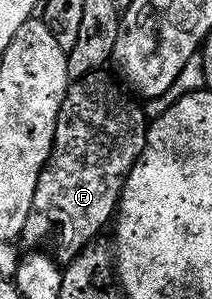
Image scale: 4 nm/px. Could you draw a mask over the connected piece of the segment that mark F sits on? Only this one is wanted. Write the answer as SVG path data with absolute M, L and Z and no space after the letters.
M104 70L91 72L69 87L68 96L58 114L52 153L40 176L34 206L30 210L30 218L26 218L26 230L22 230L20 235L22 244L28 250L47 250L61 266L72 264L74 258L78 258L82 250L86 250L86 246L90 246L90 242L103 233L100 231L113 223L124 187L128 185L128 175L139 162L148 141L150 121L144 115L143 107L139 103L136 105L131 100L133 97L123 87L120 89L116 85L115 75L107 76L106 73Z

